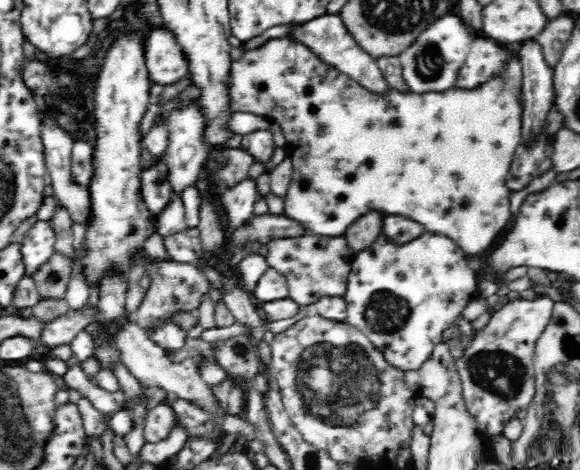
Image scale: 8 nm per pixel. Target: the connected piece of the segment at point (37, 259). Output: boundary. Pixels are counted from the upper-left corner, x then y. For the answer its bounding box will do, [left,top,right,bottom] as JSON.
[19,220,56,276]

